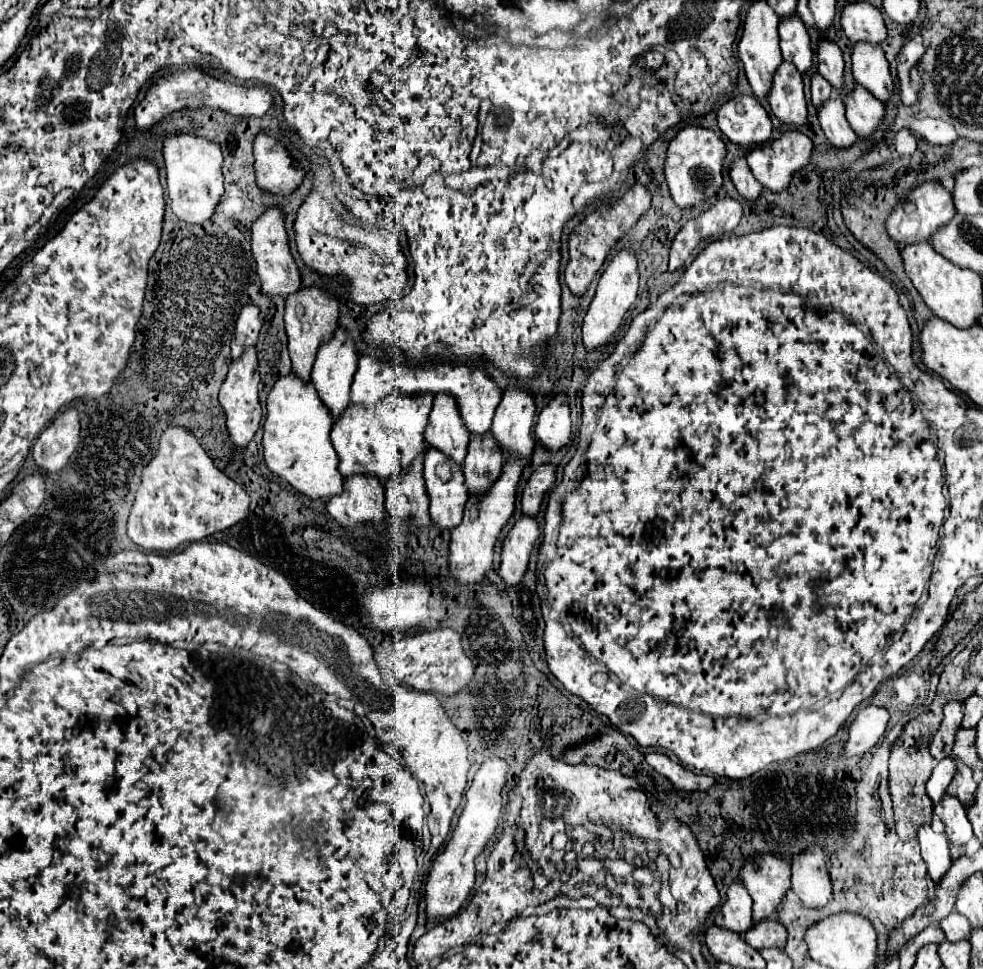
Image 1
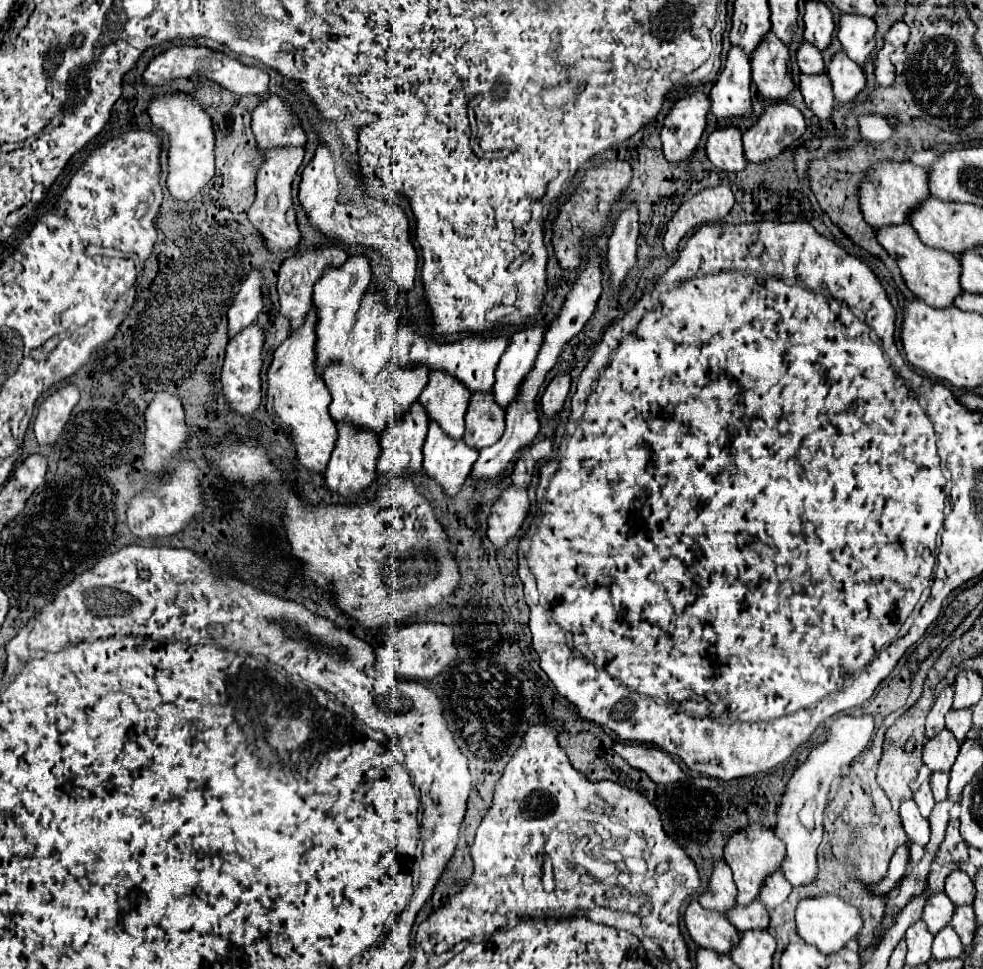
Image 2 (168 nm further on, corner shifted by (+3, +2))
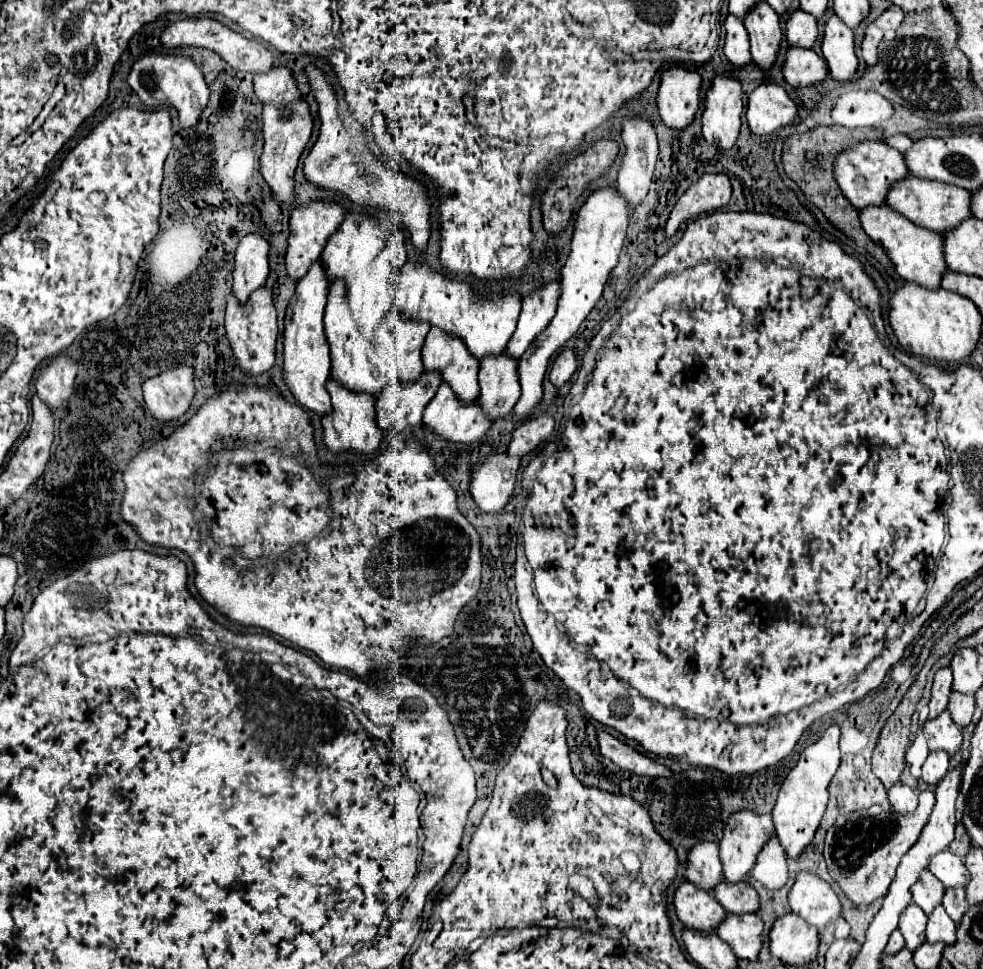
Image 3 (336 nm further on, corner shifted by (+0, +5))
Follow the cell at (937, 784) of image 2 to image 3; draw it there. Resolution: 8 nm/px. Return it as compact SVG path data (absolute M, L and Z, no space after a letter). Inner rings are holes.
M929 751L929 757L927 761L923 763L923 781L925 783L939 783L939 779L943 779L943 775L947 773L947 767L949 767L949 755L947 751Z

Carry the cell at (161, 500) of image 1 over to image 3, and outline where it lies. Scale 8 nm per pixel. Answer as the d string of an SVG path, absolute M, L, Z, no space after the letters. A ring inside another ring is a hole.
M179 365L155 377L149 377L143 383L143 395L155 419L171 421L181 417L189 409L195 395L193 367Z

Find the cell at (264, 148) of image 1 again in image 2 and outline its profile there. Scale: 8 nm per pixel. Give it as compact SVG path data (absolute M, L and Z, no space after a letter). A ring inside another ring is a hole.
M268 96L252 112L252 130L262 156L274 148L298 148L306 144L306 134L298 118L292 116L290 108L278 96Z

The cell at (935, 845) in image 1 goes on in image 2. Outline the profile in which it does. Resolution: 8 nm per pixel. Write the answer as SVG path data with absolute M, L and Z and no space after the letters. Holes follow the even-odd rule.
M910 800L900 806L900 820L902 820L902 826L904 826L908 838L914 844L926 846L930 842L930 822L918 812L916 802Z

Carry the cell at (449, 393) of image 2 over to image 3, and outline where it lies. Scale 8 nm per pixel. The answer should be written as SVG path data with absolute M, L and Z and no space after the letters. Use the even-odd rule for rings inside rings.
M431 327L421 349L421 357L425 369L439 369L443 373L443 381L455 387L461 401L477 399L479 361L469 353L467 345L459 341L457 335Z

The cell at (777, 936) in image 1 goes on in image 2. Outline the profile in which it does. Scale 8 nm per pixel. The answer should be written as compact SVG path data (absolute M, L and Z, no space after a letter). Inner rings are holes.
M758 900L756 904L750 904L750 908L732 908L732 912L728 912L726 918L736 926L740 934L746 930L768 930L770 926L768 910Z

